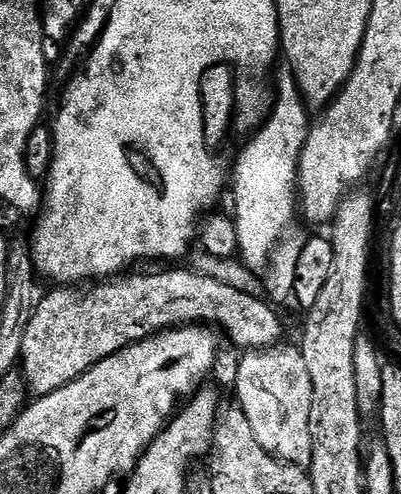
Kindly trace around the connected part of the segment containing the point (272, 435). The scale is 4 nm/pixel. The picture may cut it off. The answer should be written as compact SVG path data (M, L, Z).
M301 347L256 348L245 353L246 356L238 364L238 377L234 380L234 388L238 391L236 403L242 407L248 422L252 422L252 434L256 434L256 442L268 450L276 459L285 464L294 464L298 468L309 469L312 462L312 430L310 415L312 414L312 378L308 374L308 366L302 357Z

